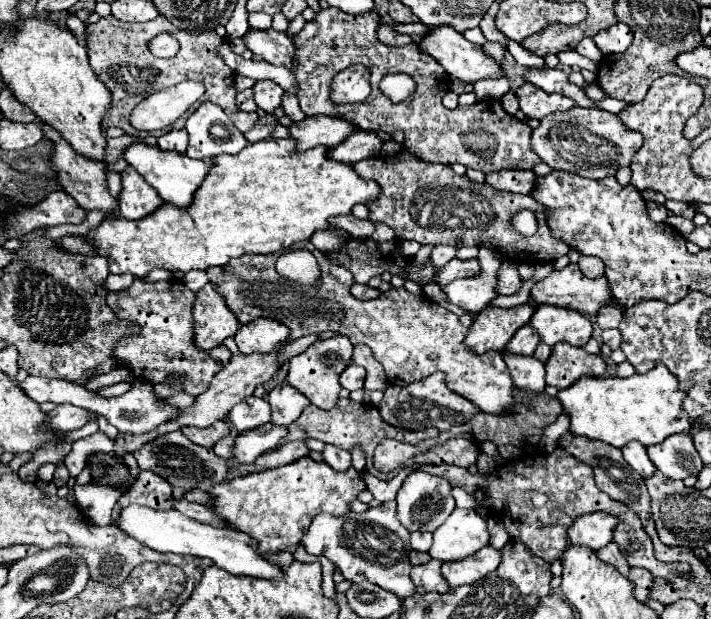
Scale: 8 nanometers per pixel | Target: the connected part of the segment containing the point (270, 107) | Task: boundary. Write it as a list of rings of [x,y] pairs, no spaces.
[[[259,80],[253,86],[255,92],[255,104],[265,110],[265,112],[273,112],[279,104],[281,104],[281,96],[283,96],[283,88],[271,80]]]

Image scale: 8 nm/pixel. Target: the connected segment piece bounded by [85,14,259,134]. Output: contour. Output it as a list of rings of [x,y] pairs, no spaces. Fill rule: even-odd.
[[[161,14],[155,20],[145,22],[145,24],[125,24],[125,22],[115,20],[113,16],[107,16],[107,18],[101,18],[95,24],[85,26],[85,36],[87,36],[89,62],[91,62],[97,78],[111,92],[111,110],[109,110],[109,114],[105,114],[105,122],[101,122],[103,130],[107,130],[109,126],[119,126],[129,134],[137,134],[137,130],[129,124],[129,114],[131,114],[133,106],[137,102],[141,102],[145,96],[149,96],[149,94],[153,94],[153,92],[157,92],[161,88],[179,84],[183,80],[197,80],[197,82],[205,84],[205,94],[201,96],[201,100],[197,104],[193,104],[191,110],[195,110],[201,102],[213,102],[213,104],[217,104],[217,106],[221,106],[225,110],[225,114],[231,118],[231,122],[241,132],[247,132],[259,120],[257,114],[243,112],[243,110],[237,108],[237,104],[235,104],[235,94],[237,94],[235,74],[215,54],[215,46],[219,46],[223,42],[223,38],[217,36],[215,32],[211,32],[211,30],[201,32],[201,34],[189,34],[185,30],[175,28]],[[161,32],[173,34],[181,44],[179,54],[175,58],[171,58],[171,60],[157,58],[147,48],[147,40],[151,40],[153,36],[157,36]]]

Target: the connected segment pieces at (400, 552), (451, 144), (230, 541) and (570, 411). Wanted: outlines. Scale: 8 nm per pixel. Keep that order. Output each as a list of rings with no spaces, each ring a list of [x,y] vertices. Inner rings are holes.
[[[385,502],[377,508],[371,508],[371,512],[361,514],[361,532],[363,536],[369,536],[369,542],[365,542],[367,538],[357,542],[357,550],[349,548],[343,542],[343,526],[349,520],[349,516],[333,516],[333,514],[319,514],[313,518],[313,524],[309,524],[305,536],[301,538],[301,546],[307,550],[307,554],[313,556],[327,556],[333,566],[343,574],[345,580],[357,584],[357,582],[373,582],[377,586],[381,586],[387,592],[395,592],[399,598],[407,598],[415,594],[415,586],[409,578],[409,530],[405,530],[405,526],[399,522],[397,518],[397,504],[395,502]]]
[[[329,6],[327,10],[321,10],[319,14],[315,14],[315,18],[311,22],[305,22],[303,30],[299,34],[295,34],[293,38],[293,46],[297,48],[297,72],[293,72],[295,82],[297,82],[297,98],[299,98],[299,106],[307,116],[337,116],[343,120],[349,120],[349,124],[361,128],[361,130],[385,130],[389,134],[393,134],[393,130],[403,130],[405,132],[405,146],[411,154],[415,154],[417,158],[425,160],[425,162],[435,162],[435,164],[463,164],[465,168],[473,168],[473,170],[481,170],[481,172],[495,172],[495,170],[503,170],[503,168],[513,168],[513,170],[531,170],[537,162],[541,162],[537,158],[537,154],[531,150],[531,128],[523,122],[519,122],[515,116],[507,114],[501,106],[499,100],[483,100],[477,102],[473,106],[459,106],[455,110],[447,110],[441,104],[443,94],[449,91],[449,77],[447,72],[437,64],[437,60],[433,60],[429,54],[423,54],[415,42],[411,42],[409,46],[385,46],[377,40],[375,32],[377,32],[377,24],[379,24],[379,16],[375,12],[365,12],[365,16],[349,16],[347,12],[341,12],[339,8]],[[349,64],[365,64],[371,70],[371,94],[363,104],[347,104],[347,106],[335,106],[329,100],[329,92],[331,92],[331,82],[333,76],[343,70]],[[391,72],[405,72],[409,76],[413,76],[413,80],[417,82],[417,90],[401,104],[391,104],[389,98],[385,98],[379,90],[379,82],[383,76],[391,74]]]
[[[127,506],[119,512],[117,522],[123,532],[133,536],[137,542],[157,550],[157,552],[175,552],[175,554],[191,554],[213,560],[219,568],[231,572],[231,574],[243,574],[243,576],[255,576],[255,578],[267,578],[267,580],[279,580],[283,578],[283,570],[277,564],[267,562],[259,552],[253,540],[243,532],[233,532],[231,528],[217,528],[211,524],[201,524],[195,520],[189,520],[189,516],[181,516],[177,510],[153,510],[147,506]]]
[[[657,364],[645,374],[633,374],[631,378],[583,376],[577,384],[559,390],[557,398],[561,400],[563,414],[569,416],[569,432],[573,436],[599,440],[617,448],[631,440],[637,440],[643,446],[659,444],[667,436],[689,432],[691,428],[691,420],[681,408],[685,392],[663,364]]]

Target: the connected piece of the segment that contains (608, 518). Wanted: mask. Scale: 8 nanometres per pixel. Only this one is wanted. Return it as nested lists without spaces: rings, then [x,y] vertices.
[[[591,512],[589,516],[579,516],[567,532],[567,544],[585,544],[591,550],[599,550],[613,540],[613,528],[617,518],[605,512]]]

